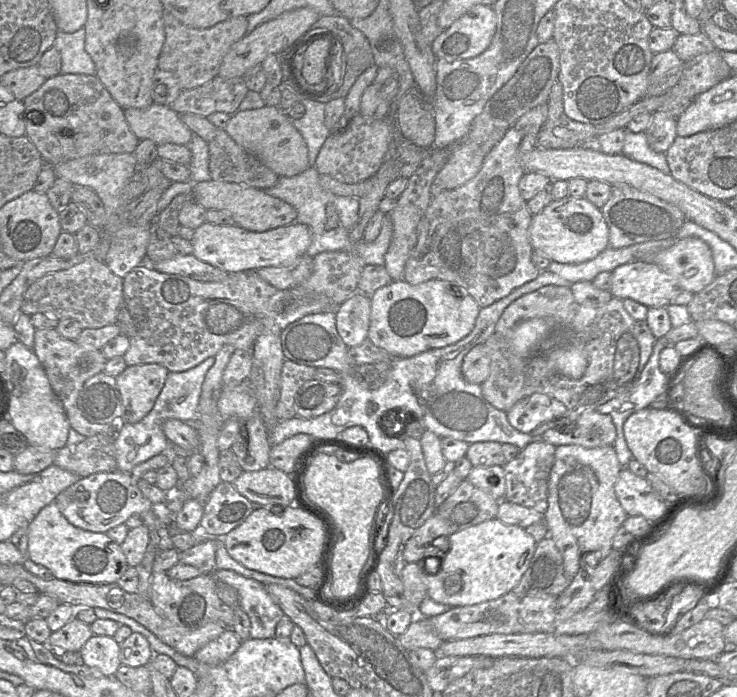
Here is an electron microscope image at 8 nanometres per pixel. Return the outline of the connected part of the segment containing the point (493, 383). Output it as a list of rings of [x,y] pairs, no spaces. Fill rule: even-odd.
[[[547,285],[530,292],[502,313],[493,334],[484,342],[490,356],[490,373],[480,384],[485,399],[496,409],[508,412],[517,402],[534,393],[546,394],[562,402],[566,412],[560,418],[537,426],[530,436],[541,436],[548,429],[563,428],[573,423],[586,411],[622,395],[629,395],[636,387],[641,372],[655,343],[645,321],[633,319],[623,306],[622,299],[612,299],[601,307],[577,303],[569,287]],[[544,318],[549,324],[549,335],[540,342],[540,351],[527,358],[518,357],[511,347],[514,328],[523,320]],[[566,344],[583,344],[588,353],[588,366],[581,378],[567,378],[550,368],[548,353]]]

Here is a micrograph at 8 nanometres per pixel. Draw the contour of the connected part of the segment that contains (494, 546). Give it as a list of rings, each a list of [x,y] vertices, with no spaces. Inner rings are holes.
[[[494,518],[451,534],[448,537],[448,550],[446,552],[443,552],[437,546],[430,545],[424,551],[422,558],[416,563],[420,569],[420,577],[427,586],[427,596],[433,601],[450,607],[468,606],[495,600],[511,592],[527,570],[536,543],[525,529],[516,525],[505,524]],[[430,557],[440,559],[440,569],[436,574],[430,574],[425,568],[426,559]]]

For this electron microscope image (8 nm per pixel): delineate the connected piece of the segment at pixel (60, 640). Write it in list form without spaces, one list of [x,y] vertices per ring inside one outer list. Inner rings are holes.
[[[73,617],[62,628],[50,634],[46,645],[49,645],[53,651],[63,649],[79,652],[92,635],[93,632],[89,624]]]

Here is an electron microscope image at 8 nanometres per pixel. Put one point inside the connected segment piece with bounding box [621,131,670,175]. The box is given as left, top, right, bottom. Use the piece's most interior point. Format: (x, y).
(635, 146)

